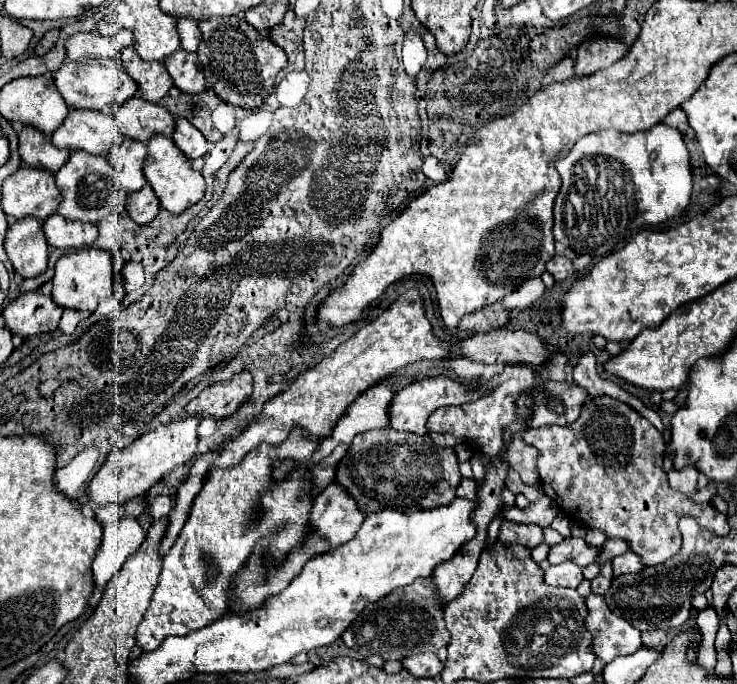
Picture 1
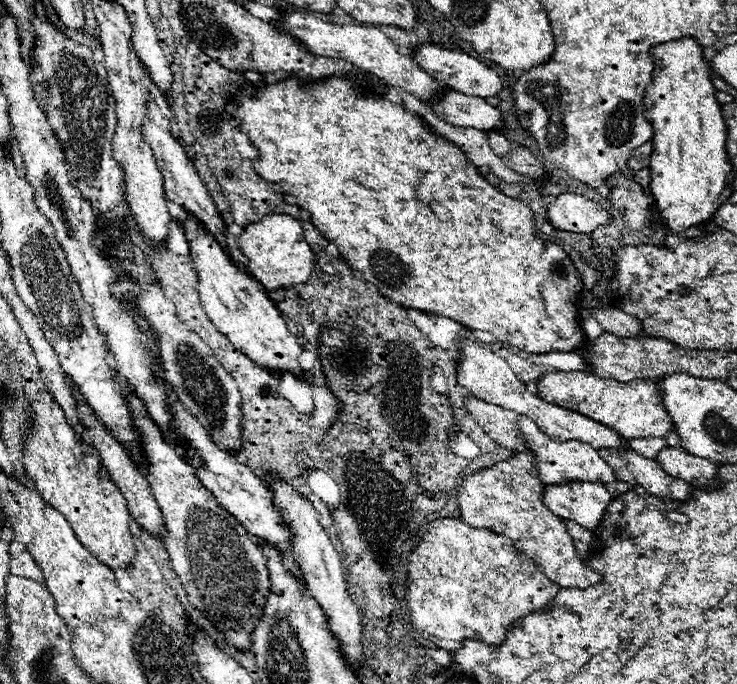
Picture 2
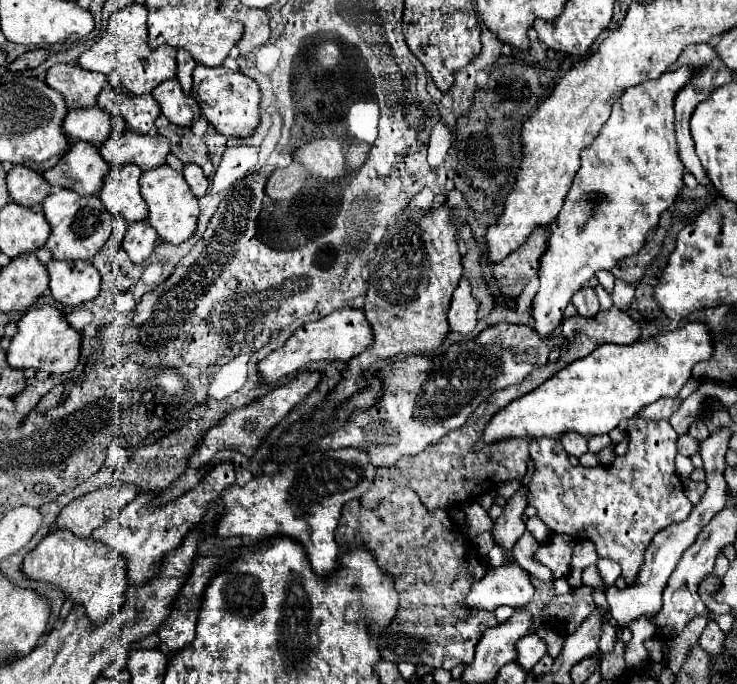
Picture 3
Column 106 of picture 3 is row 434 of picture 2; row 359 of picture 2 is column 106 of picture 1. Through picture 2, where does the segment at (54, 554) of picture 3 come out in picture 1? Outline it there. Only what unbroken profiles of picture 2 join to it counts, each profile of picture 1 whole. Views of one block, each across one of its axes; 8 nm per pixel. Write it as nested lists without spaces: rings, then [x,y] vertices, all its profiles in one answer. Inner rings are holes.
[[[190,416],[188,420],[168,422],[164,426],[158,426],[156,430],[142,434],[130,446],[112,452],[104,462],[104,466],[90,480],[88,486],[90,498],[98,504],[124,504],[126,500],[148,492],[164,474],[172,472],[178,466],[188,464],[194,458],[198,444],[198,432],[196,432],[198,424],[200,424],[198,416]]]

